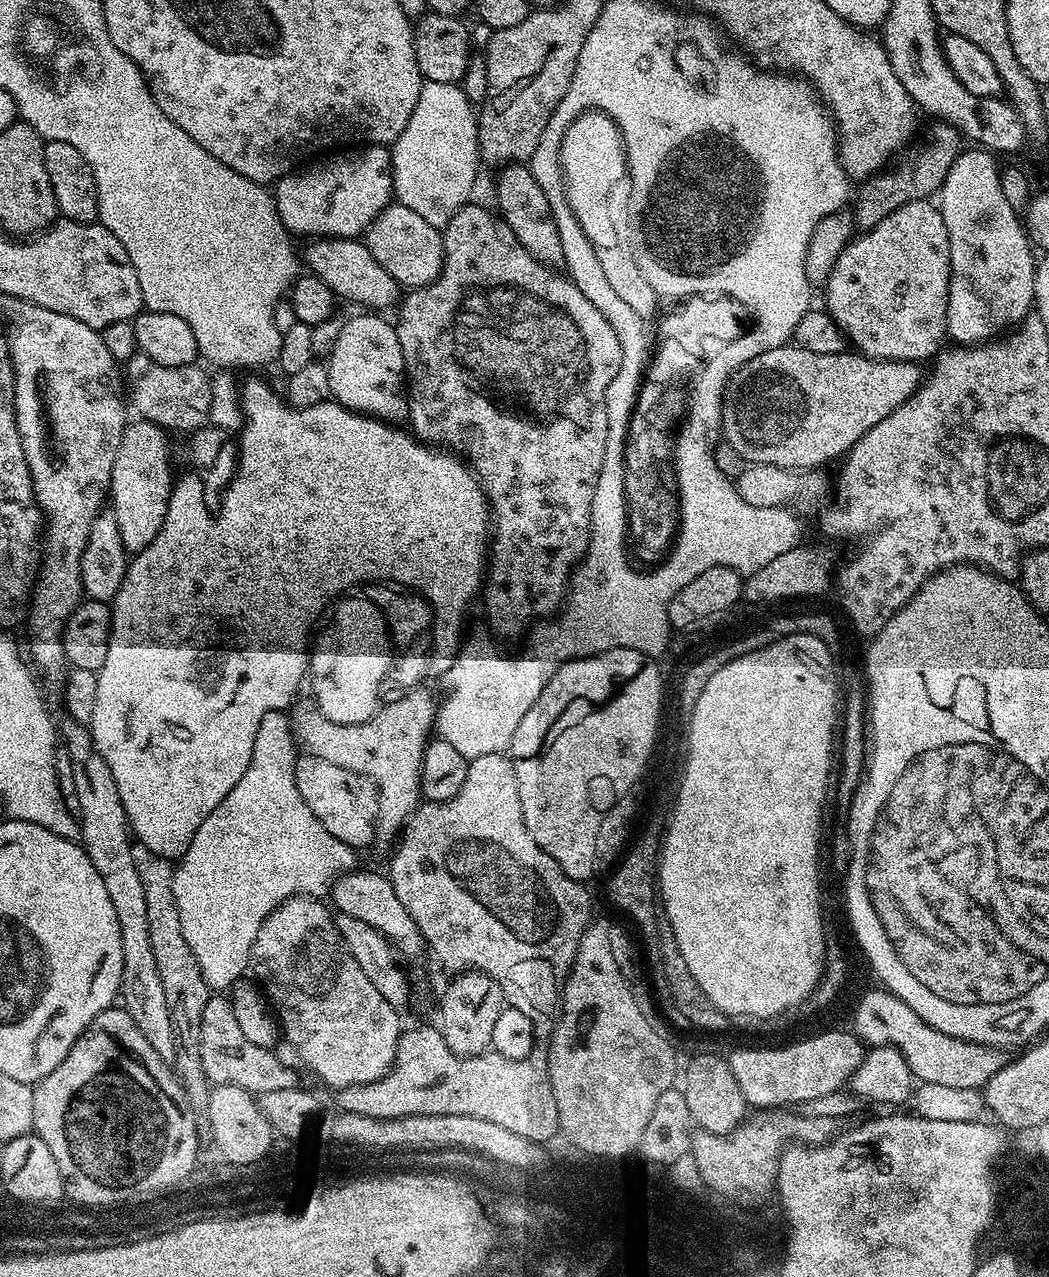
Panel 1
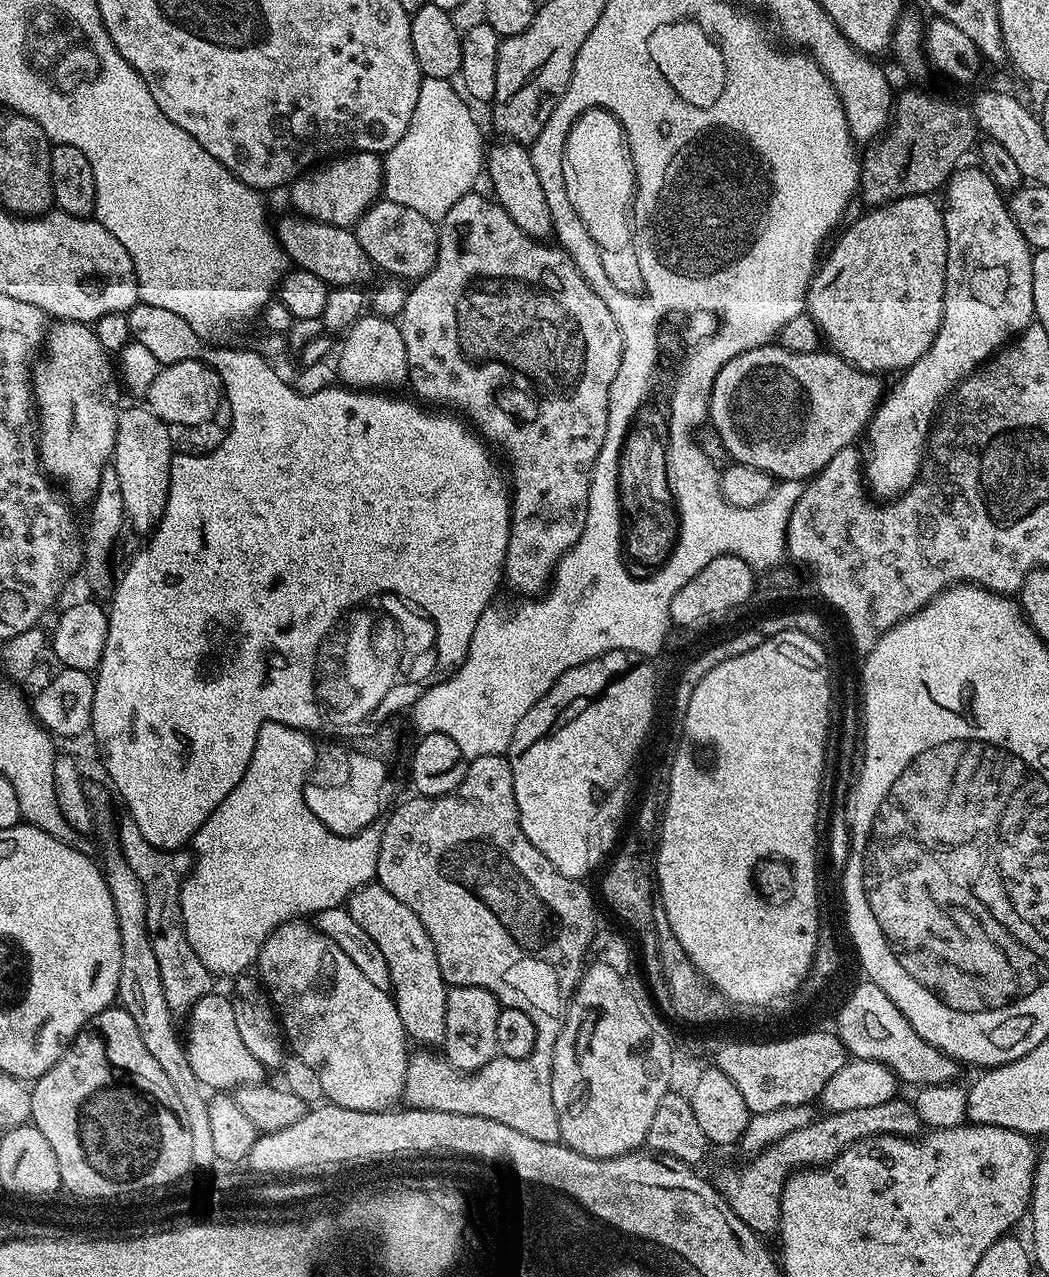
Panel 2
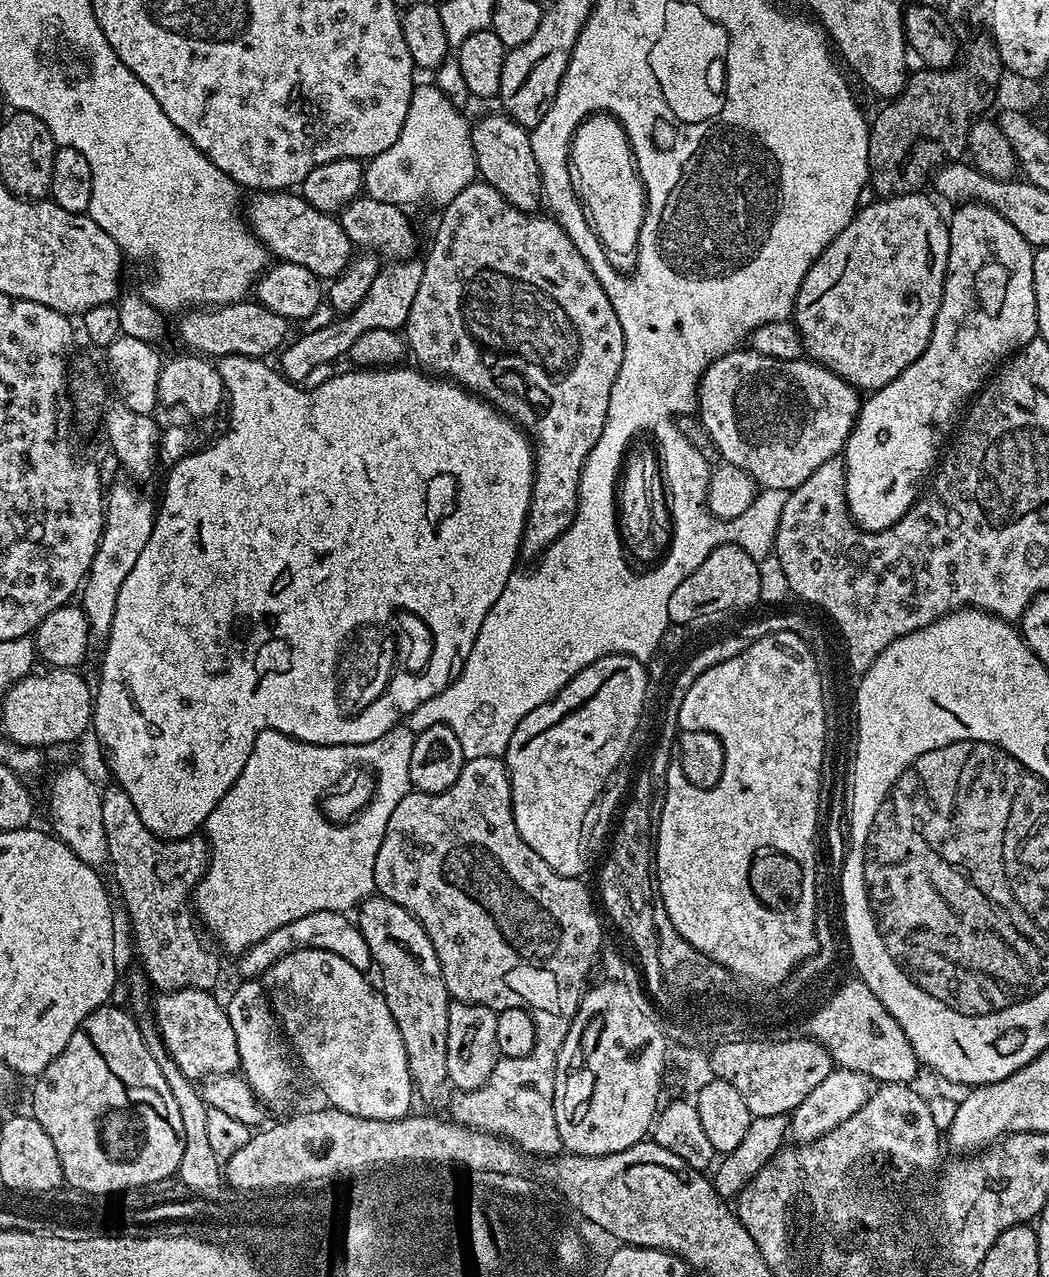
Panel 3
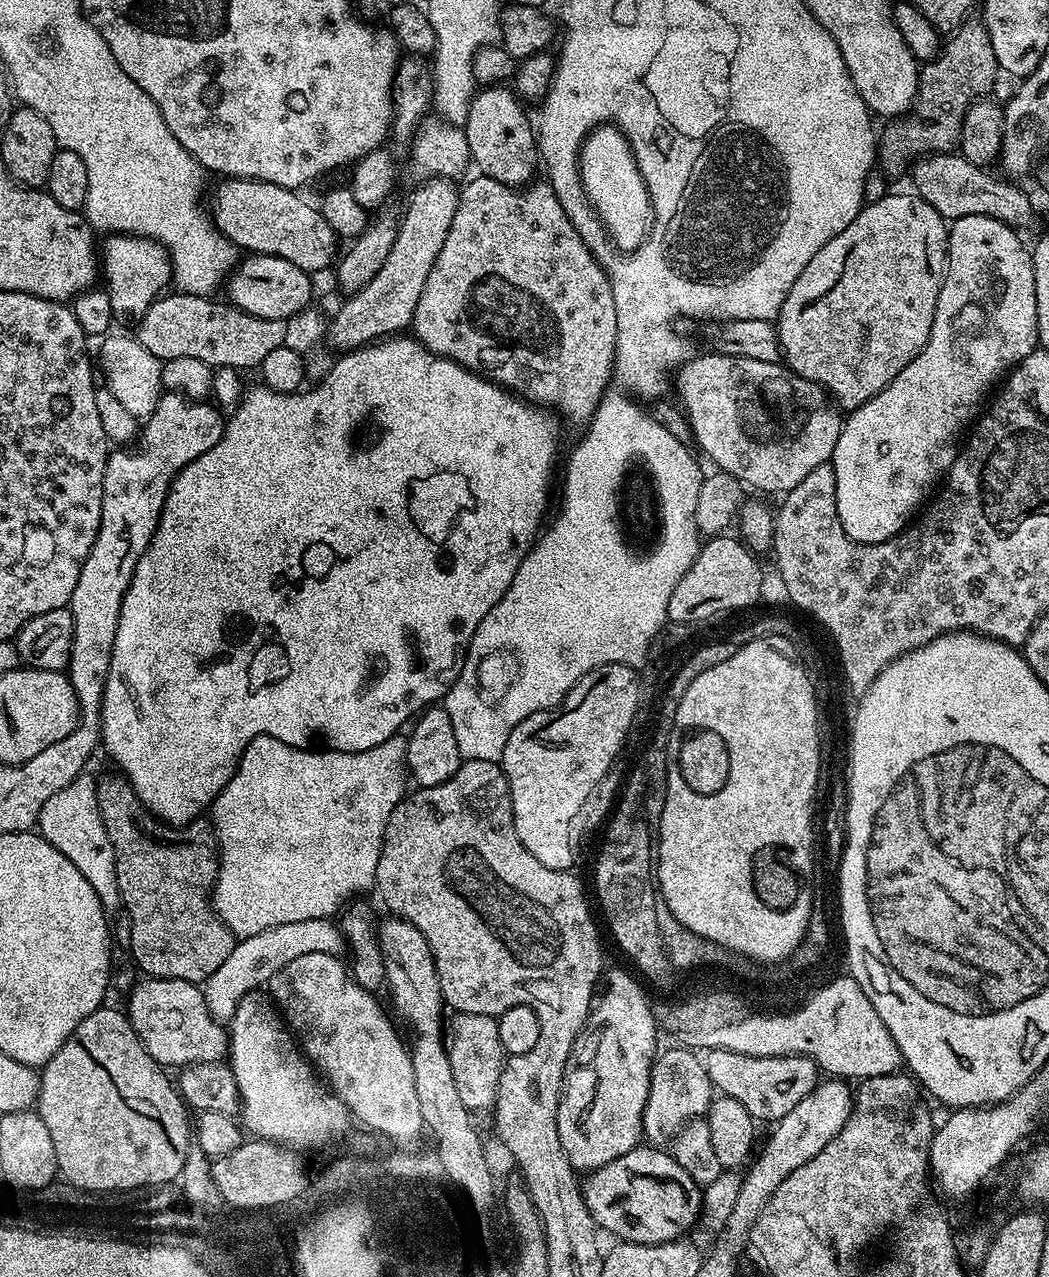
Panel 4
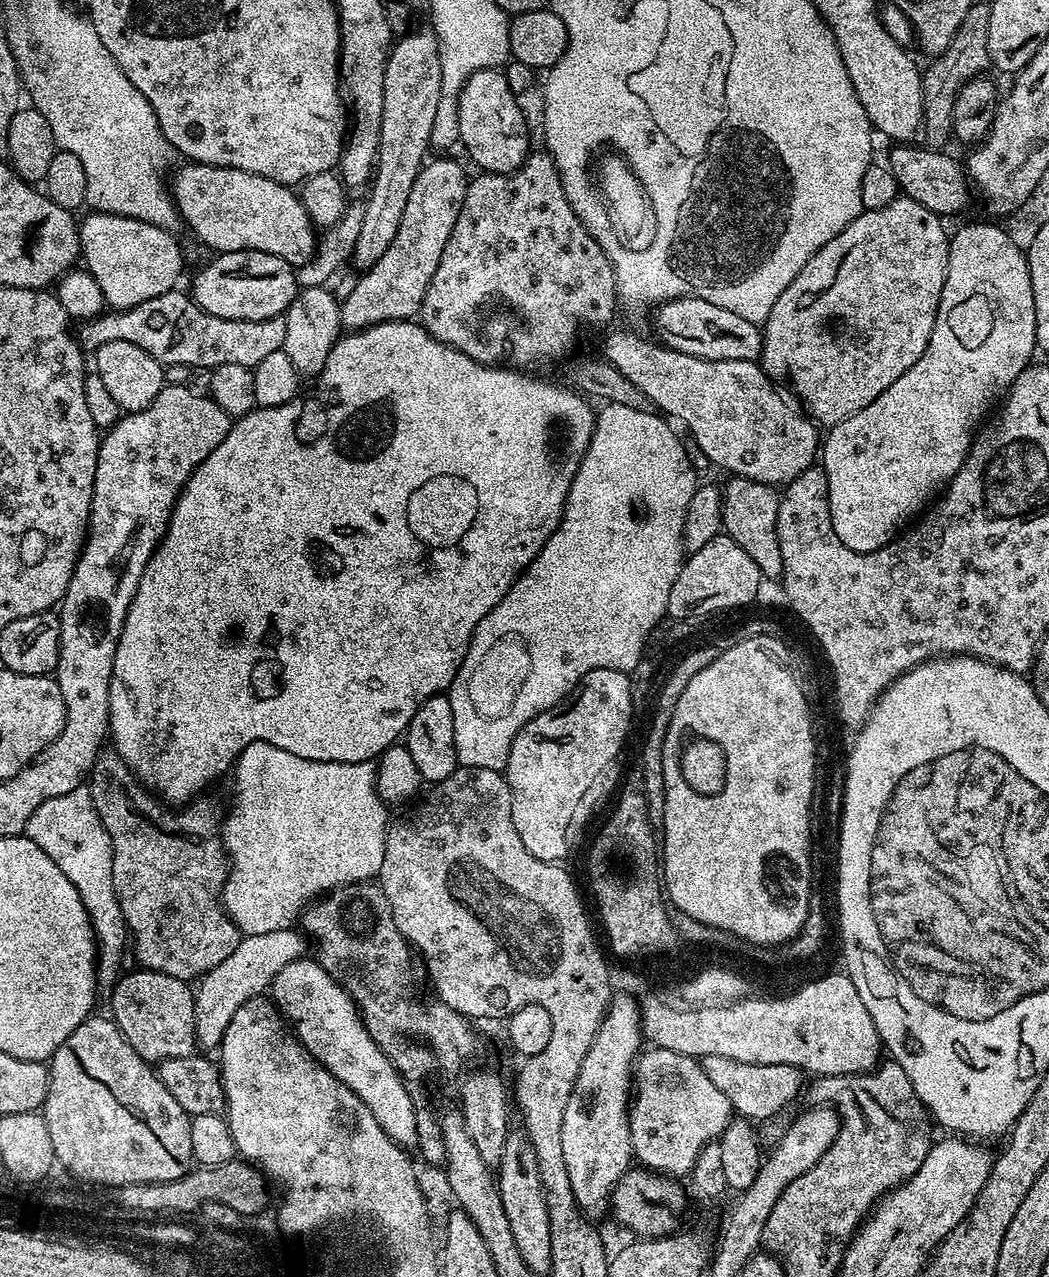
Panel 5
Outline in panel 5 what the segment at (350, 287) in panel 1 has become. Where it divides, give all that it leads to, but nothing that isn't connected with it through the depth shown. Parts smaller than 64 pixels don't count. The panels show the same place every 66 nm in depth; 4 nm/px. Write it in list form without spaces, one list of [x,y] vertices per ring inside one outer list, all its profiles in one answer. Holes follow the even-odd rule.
[[[195,162],[185,165],[176,181],[171,181],[172,202],[182,224],[206,247],[213,248],[213,253],[262,250],[262,254],[274,254],[293,266],[310,262],[316,253],[318,228],[289,185],[246,170]]]

